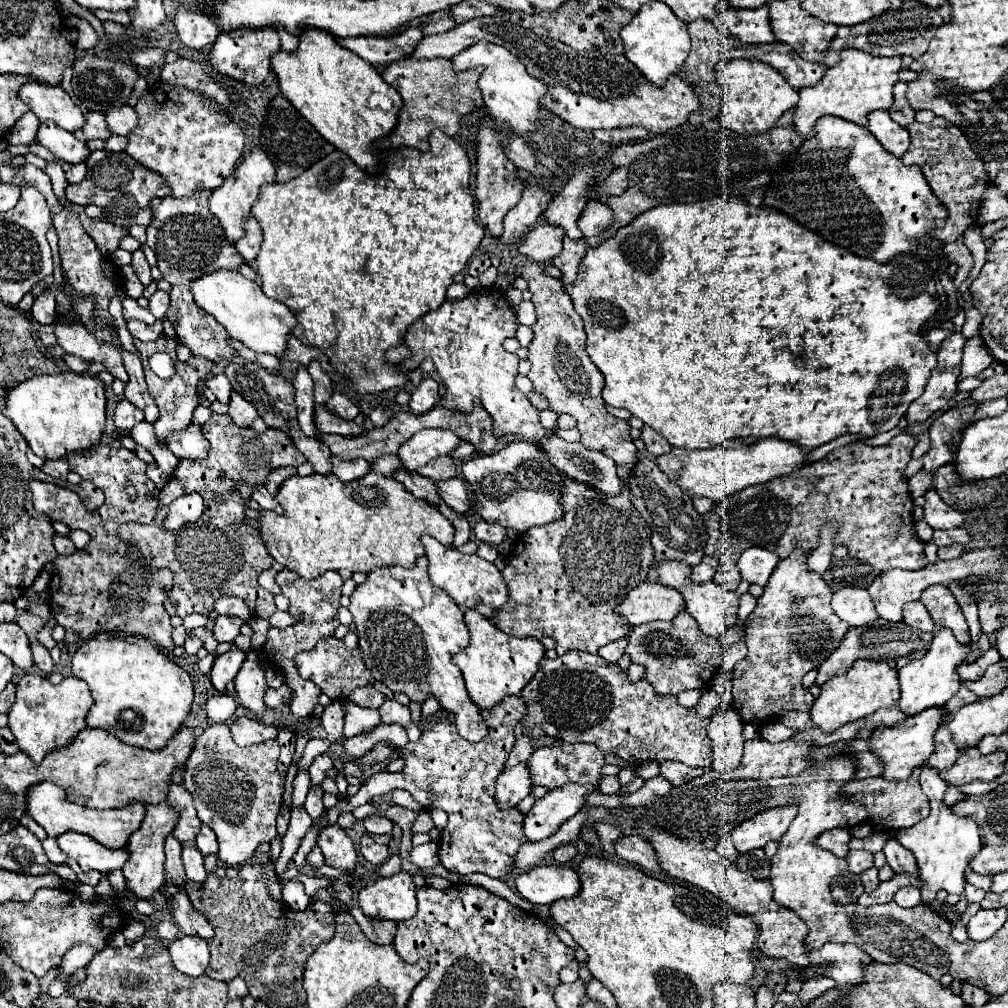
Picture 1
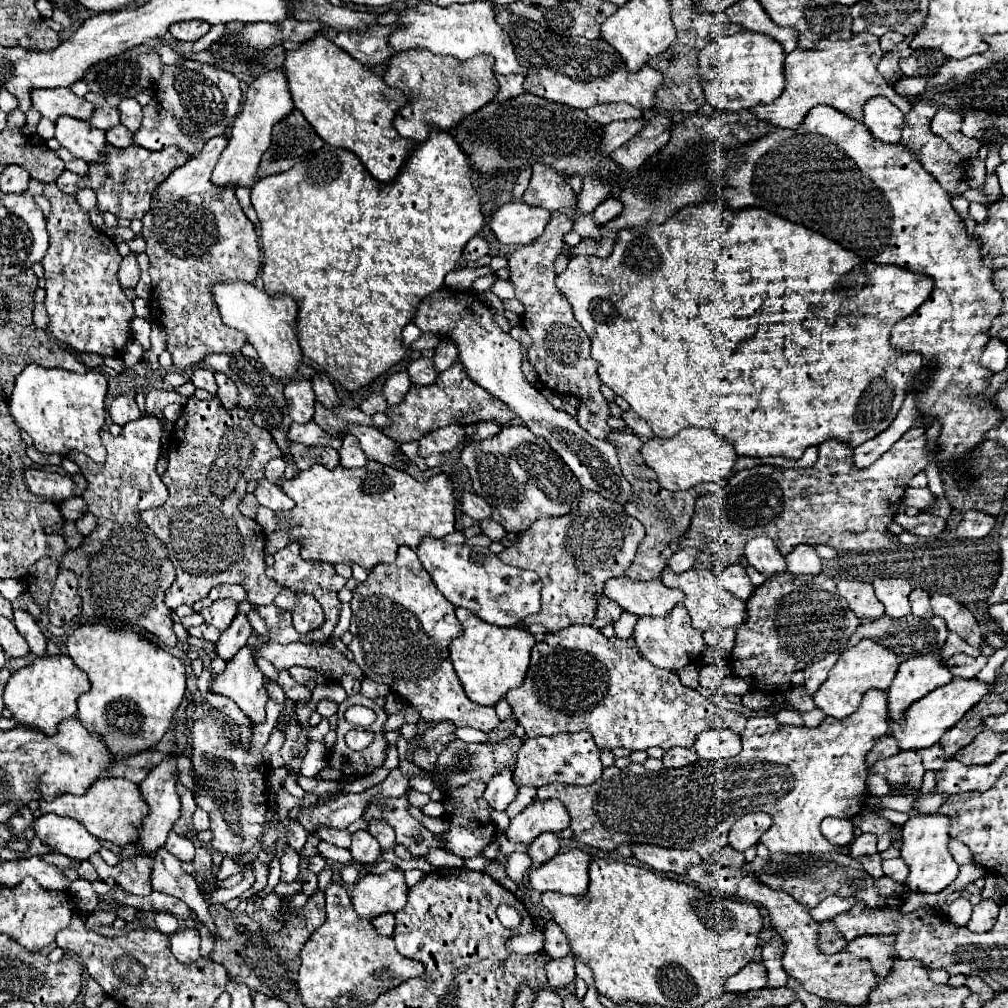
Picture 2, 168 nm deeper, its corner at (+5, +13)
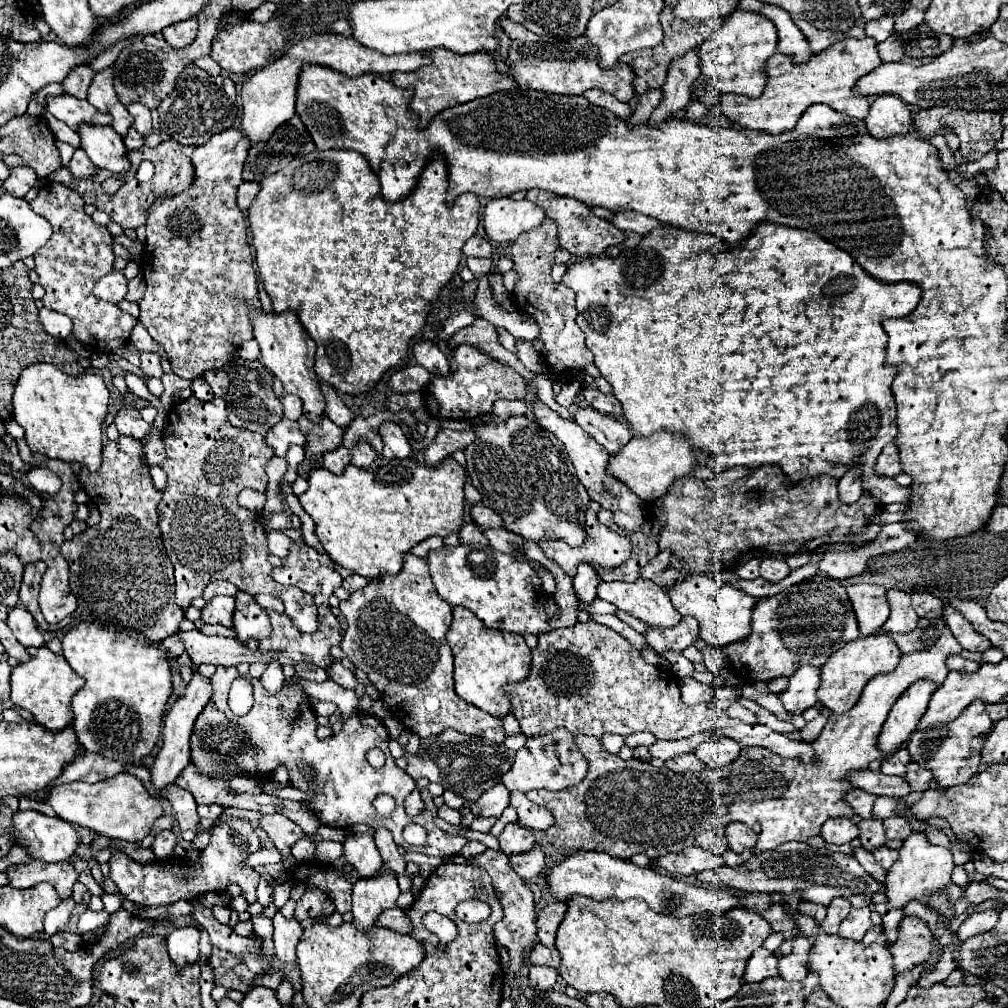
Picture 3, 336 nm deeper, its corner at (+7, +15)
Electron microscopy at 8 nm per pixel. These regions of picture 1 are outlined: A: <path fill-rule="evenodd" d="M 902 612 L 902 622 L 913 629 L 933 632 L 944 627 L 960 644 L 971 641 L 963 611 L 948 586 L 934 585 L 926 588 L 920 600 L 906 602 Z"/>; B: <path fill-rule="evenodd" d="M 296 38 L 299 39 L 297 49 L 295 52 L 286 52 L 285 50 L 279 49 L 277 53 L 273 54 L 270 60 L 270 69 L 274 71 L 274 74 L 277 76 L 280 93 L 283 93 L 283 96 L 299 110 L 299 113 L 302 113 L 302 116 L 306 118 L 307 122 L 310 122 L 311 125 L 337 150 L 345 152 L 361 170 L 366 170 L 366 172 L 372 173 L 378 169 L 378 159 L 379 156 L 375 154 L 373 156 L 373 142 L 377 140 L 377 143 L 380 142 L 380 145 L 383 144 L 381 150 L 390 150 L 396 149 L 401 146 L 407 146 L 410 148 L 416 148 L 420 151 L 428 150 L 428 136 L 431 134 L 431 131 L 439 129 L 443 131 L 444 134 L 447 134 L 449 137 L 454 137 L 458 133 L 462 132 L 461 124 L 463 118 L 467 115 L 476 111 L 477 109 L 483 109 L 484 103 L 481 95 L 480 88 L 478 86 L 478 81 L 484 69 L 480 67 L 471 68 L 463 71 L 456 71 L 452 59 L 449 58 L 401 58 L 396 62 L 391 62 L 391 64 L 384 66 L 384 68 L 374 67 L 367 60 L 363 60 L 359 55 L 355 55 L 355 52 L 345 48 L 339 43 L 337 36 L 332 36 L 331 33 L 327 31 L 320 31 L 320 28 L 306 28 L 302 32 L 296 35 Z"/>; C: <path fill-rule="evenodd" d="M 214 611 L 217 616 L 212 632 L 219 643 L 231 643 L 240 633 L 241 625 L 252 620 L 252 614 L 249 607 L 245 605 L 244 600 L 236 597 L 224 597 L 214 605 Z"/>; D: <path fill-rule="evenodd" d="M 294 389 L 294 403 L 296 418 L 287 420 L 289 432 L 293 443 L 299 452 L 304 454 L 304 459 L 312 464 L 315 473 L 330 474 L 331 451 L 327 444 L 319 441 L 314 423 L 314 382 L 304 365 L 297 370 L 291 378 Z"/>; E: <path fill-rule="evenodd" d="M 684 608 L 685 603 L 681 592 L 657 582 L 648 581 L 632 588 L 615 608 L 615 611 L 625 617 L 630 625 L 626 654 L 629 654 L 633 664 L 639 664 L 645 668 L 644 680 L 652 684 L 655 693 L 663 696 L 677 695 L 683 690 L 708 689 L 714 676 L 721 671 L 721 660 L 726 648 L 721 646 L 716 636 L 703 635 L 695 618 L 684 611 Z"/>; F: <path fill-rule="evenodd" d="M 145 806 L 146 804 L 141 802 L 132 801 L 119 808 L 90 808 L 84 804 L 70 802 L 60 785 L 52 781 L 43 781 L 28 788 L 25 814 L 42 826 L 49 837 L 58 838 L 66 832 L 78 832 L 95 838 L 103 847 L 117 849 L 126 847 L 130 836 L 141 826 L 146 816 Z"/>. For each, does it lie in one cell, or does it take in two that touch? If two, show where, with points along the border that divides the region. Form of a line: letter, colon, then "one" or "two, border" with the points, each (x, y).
A: two, border (919, 601), (924, 605), (932, 622), (937, 627)
B: two, border (380, 70), (379, 74), (398, 93), (401, 99), (401, 105), (394, 126), (380, 142)
C: two, border (219, 615), (238, 616), (244, 622)
D: two, border (296, 418), (298, 426), (305, 434), (315, 436)
E: two, border (683, 611), (679, 611), (670, 620), (653, 620), (630, 627)
F: one

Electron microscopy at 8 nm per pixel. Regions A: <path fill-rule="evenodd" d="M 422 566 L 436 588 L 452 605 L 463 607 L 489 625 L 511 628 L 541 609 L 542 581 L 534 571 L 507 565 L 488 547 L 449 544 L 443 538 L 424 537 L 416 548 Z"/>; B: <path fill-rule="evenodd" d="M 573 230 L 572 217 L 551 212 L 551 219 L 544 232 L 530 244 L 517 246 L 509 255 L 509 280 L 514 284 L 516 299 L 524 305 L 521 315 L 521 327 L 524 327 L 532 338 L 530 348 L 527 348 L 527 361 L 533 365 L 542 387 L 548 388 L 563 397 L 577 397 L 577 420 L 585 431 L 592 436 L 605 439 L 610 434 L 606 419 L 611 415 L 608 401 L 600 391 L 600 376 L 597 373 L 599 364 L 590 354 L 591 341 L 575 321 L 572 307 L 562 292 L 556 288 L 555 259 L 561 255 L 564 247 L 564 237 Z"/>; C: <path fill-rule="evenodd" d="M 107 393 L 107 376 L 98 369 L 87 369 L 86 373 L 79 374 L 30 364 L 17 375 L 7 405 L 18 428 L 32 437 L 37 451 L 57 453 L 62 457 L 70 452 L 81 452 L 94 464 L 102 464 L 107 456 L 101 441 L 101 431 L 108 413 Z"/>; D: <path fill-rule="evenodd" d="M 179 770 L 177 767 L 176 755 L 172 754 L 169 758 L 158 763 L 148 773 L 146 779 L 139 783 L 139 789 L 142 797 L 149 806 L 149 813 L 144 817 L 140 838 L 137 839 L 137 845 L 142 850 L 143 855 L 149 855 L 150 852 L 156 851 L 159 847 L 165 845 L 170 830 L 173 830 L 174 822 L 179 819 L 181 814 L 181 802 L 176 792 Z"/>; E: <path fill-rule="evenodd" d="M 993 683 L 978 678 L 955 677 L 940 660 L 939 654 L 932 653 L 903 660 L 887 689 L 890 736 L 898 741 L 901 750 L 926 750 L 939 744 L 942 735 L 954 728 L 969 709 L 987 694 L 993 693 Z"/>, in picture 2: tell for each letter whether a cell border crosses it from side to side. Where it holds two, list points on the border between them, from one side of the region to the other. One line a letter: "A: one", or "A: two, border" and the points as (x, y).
A: one
B: one
C: one
D: one
E: two, border (953, 676), (948, 682), (914, 702), (905, 711), (902, 724), (889, 718)

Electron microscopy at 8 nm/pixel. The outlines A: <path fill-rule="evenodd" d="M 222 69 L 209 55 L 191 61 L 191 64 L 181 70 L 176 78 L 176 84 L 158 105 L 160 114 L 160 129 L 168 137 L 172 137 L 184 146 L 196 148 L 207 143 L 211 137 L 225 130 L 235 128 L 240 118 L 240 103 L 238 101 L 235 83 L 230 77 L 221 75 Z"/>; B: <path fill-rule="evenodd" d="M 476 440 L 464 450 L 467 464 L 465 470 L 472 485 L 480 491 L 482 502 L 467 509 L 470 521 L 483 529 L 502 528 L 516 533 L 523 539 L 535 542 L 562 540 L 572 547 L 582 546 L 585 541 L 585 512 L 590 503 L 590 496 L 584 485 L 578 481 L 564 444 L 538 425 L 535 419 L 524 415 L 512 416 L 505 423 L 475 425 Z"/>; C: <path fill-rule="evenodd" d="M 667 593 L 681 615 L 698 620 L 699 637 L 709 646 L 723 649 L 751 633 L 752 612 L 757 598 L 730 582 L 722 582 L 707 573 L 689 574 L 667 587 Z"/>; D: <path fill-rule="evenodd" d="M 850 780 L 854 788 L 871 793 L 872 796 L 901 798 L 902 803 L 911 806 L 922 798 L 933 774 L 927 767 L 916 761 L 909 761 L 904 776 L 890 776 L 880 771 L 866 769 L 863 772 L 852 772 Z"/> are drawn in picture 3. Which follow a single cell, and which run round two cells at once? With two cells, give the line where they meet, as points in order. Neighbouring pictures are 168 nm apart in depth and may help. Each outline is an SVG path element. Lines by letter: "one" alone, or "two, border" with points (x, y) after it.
A: two, border (190, 64), (202, 68), (210, 74), (219, 74)
B: two, border (481, 503), (493, 509), (499, 515), (503, 525)
C: one
D: two, border (902, 776), (911, 787), (910, 794), (902, 799)

